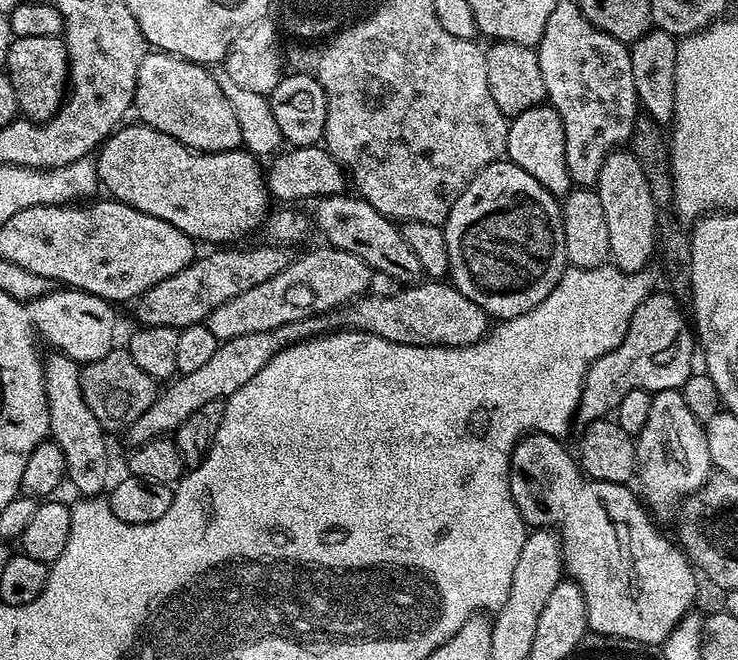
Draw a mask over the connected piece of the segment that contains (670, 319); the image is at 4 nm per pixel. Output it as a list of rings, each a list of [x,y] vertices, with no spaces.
[[[668,292],[645,295],[630,318],[626,338],[588,367],[580,391],[580,403],[576,406],[575,423],[583,426],[611,417],[618,402],[622,402],[630,390],[654,393],[667,388],[683,389],[686,378],[694,371],[692,348],[694,352],[694,332],[679,302]]]

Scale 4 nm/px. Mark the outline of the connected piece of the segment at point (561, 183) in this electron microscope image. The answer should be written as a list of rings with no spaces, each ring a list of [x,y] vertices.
[[[550,106],[531,108],[511,117],[506,156],[522,166],[522,170],[526,170],[530,178],[538,178],[543,188],[554,197],[563,198],[574,187],[570,170],[566,166],[566,134],[562,130],[562,118],[558,118],[558,114]]]

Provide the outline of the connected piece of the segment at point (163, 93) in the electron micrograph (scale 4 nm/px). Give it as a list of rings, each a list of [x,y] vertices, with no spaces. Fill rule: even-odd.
[[[149,50],[142,58],[136,79],[134,112],[140,115],[137,116],[139,123],[149,124],[154,130],[162,130],[162,134],[170,134],[170,138],[186,145],[193,152],[234,152],[241,147],[242,130],[238,126],[238,117],[226,94],[222,94],[222,86],[218,86],[215,75],[205,65],[183,60],[171,52]]]

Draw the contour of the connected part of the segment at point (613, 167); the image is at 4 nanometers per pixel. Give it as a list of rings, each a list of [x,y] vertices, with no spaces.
[[[617,150],[604,159],[598,170],[594,190],[602,198],[602,210],[606,214],[606,230],[610,234],[611,263],[621,271],[642,269],[658,248],[658,205],[651,198],[650,185],[642,174],[642,167],[631,151]]]

